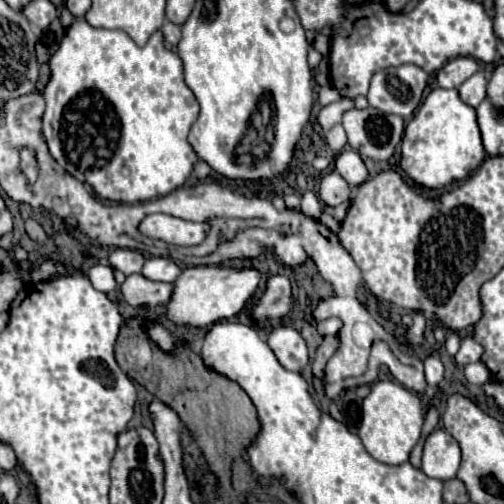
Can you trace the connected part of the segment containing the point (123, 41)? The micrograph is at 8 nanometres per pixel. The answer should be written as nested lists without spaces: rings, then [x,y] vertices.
[[[78,18],[76,22],[72,22],[72,26],[66,30],[64,40],[60,42],[60,48],[56,50],[56,54],[50,58],[50,70],[52,70],[52,78],[48,82],[48,86],[44,88],[44,100],[46,100],[46,112],[42,118],[42,134],[48,142],[50,154],[54,156],[54,160],[74,178],[78,178],[80,182],[86,182],[94,188],[94,192],[106,200],[114,200],[114,202],[140,202],[140,200],[150,200],[150,198],[160,198],[170,194],[172,190],[180,188],[182,184],[186,184],[194,172],[194,164],[200,160],[194,152],[194,148],[188,142],[188,132],[192,122],[198,116],[198,102],[194,98],[194,94],[190,92],[190,88],[184,84],[184,76],[182,76],[182,60],[178,58],[178,54],[174,54],[172,50],[164,48],[164,34],[158,30],[150,36],[150,40],[146,42],[146,46],[136,46],[132,42],[132,38],[122,32],[122,30],[106,30],[106,28],[94,28],[90,26],[84,18]]]

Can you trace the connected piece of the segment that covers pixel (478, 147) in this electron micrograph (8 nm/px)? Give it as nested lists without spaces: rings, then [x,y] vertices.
[[[434,88],[404,130],[402,170],[426,188],[442,188],[468,178],[484,162],[484,158],[486,150],[482,146],[476,110],[462,102],[456,88]]]

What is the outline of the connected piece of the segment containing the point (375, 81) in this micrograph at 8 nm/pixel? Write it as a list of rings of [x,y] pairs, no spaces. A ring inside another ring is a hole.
[[[398,66],[374,74],[368,90],[368,102],[388,114],[410,118],[422,100],[428,74],[418,66]]]

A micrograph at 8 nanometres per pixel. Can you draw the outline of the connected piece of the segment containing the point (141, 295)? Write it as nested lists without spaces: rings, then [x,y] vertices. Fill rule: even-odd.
[[[132,274],[122,284],[122,294],[134,308],[166,308],[174,294],[174,286],[166,282],[154,282],[142,274]]]

